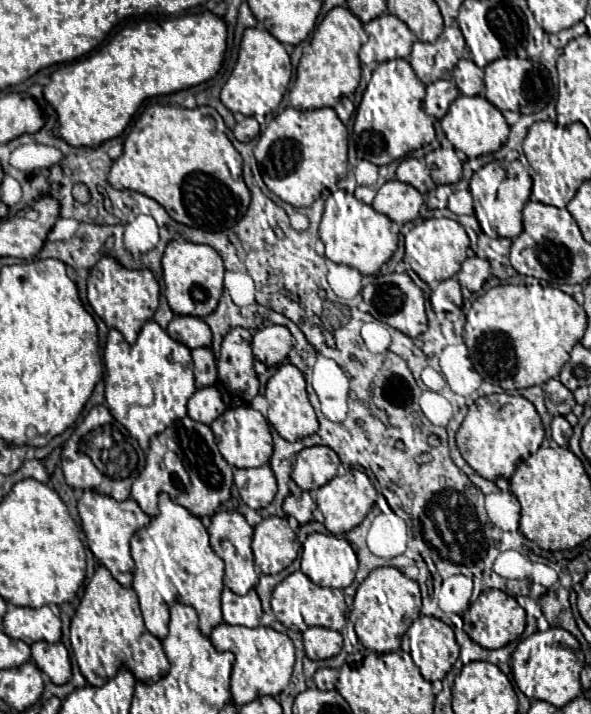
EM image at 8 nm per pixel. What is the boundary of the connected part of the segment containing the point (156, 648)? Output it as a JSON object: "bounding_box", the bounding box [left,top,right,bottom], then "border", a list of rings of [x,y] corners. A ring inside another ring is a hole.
{"bounding_box":[70,566,170,686],"border":[[[96,566],[94,576],[84,590],[70,622],[70,640],[80,672],[94,686],[106,684],[122,664],[142,682],[156,682],[170,668],[162,642],[144,626],[134,588],[118,584],[106,566]]]}

